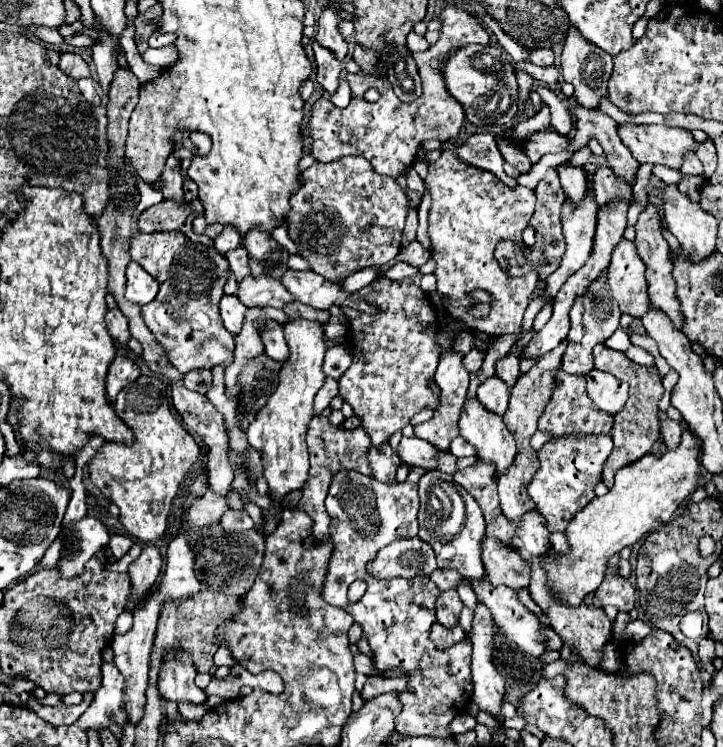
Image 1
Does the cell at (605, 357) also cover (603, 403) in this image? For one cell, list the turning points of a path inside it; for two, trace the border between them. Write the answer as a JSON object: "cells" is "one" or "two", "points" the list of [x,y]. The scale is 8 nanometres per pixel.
{"cells":"two","points":[[595,367],[598,370],[609,372],[615,377],[619,377],[619,379],[626,381],[627,385],[629,385],[628,401],[620,412],[613,415]]}

